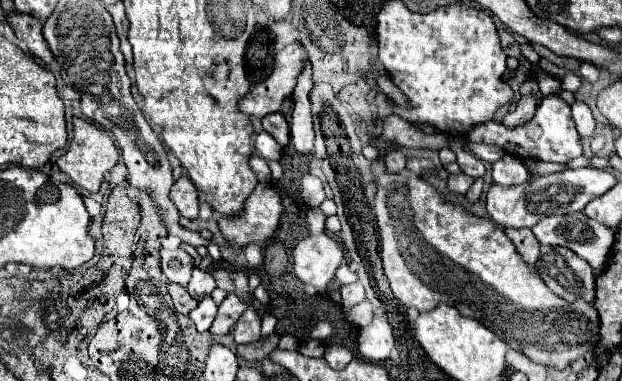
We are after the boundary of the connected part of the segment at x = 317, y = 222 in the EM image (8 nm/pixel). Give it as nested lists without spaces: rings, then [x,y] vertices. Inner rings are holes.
[[[315,207],[307,213],[309,235],[299,241],[293,251],[295,275],[305,283],[313,285],[319,293],[325,293],[337,267],[343,263],[341,247],[325,233],[325,215]]]

